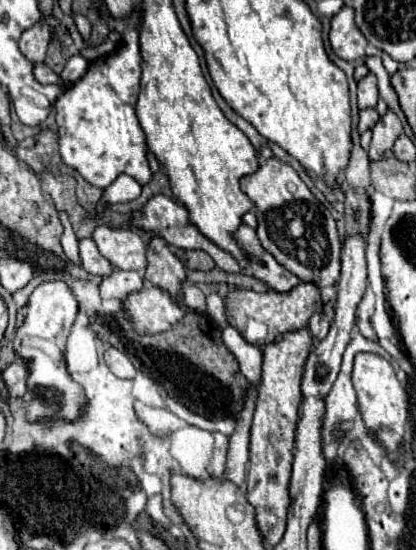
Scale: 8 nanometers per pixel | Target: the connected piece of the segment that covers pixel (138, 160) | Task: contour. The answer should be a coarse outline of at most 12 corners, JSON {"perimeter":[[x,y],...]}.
{"perimeter":[[137,27],[57,101],[59,153],[95,187],[151,179]]}

